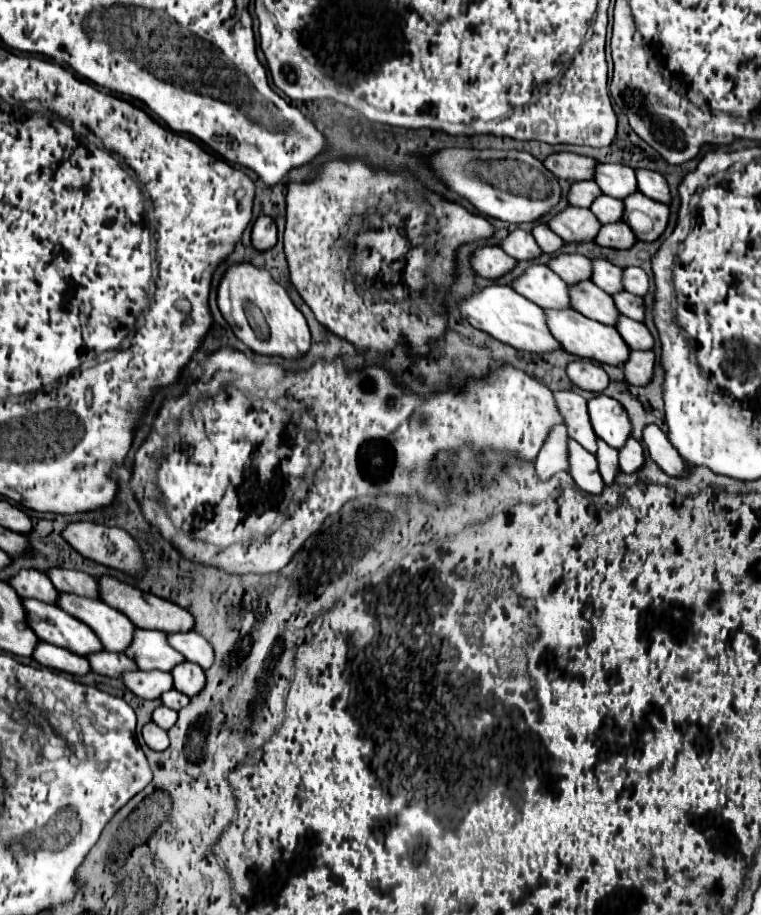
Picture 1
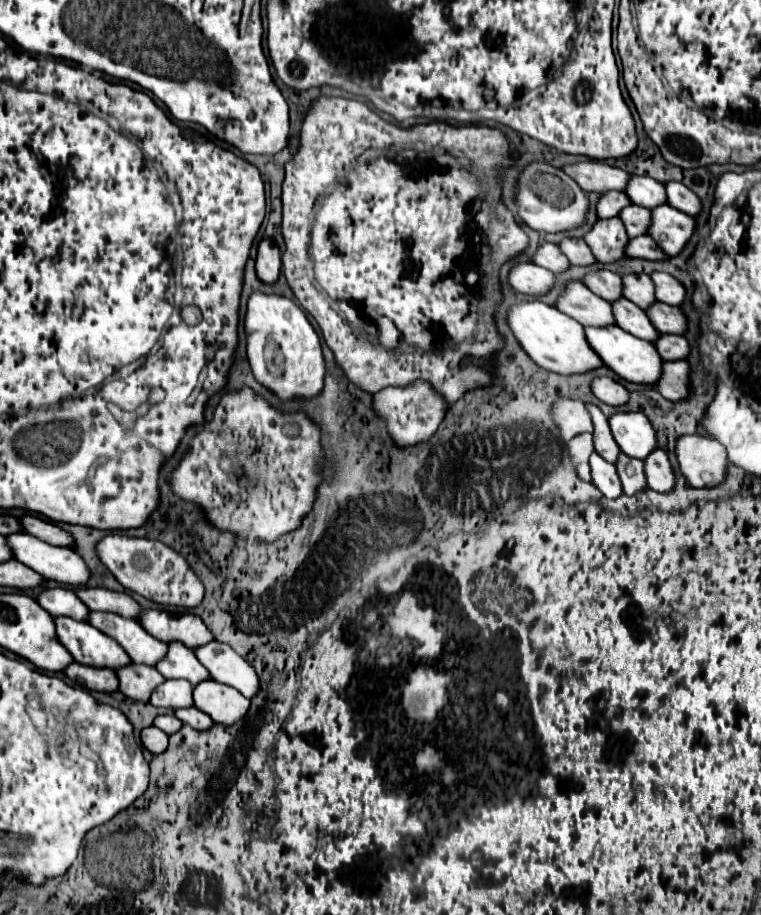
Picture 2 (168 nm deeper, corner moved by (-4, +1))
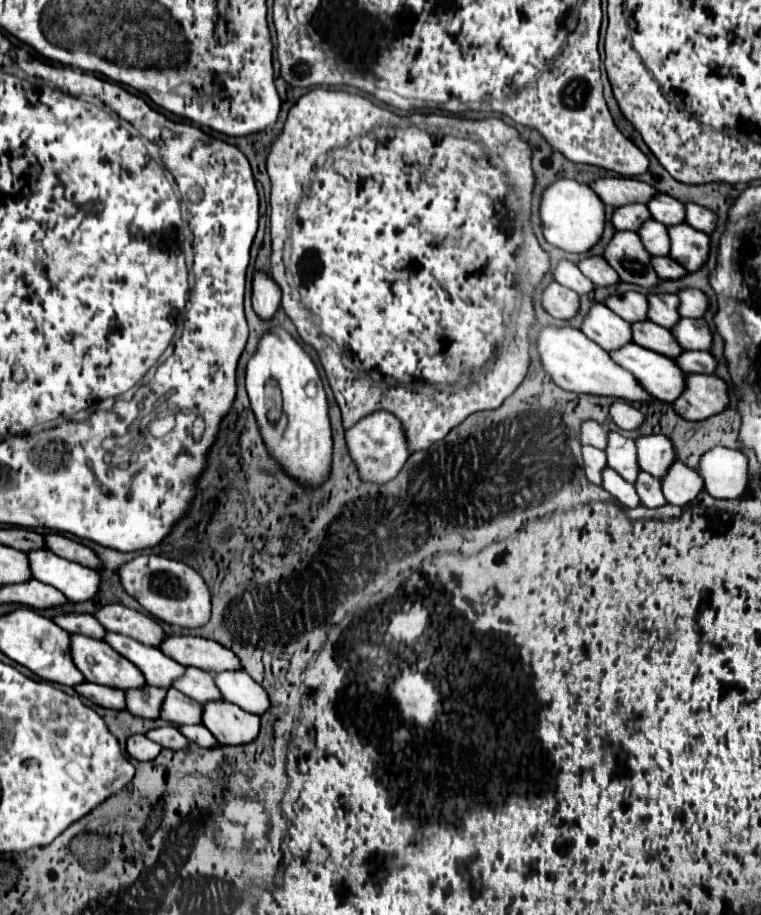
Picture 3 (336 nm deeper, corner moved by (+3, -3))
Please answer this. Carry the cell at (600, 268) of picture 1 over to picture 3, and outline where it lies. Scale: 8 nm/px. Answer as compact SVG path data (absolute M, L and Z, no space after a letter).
M649 294L649 320L665 326L665 328L673 328L681 316L679 316L679 298L675 294Z

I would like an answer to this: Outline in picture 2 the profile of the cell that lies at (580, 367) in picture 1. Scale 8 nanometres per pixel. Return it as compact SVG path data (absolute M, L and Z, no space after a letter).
M596 376L592 380L590 388L592 388L592 394L598 400L602 400L602 402L606 402L610 406L620 406L620 404L624 404L628 400L628 390L620 382L616 382L616 380L608 378L608 376Z

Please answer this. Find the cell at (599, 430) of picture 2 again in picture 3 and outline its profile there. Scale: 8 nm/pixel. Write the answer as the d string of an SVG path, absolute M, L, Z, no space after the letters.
M609 432L609 444L607 444L607 462L613 470L617 470L627 482L635 482L637 474L641 472L639 462L637 462L637 446L633 440Z

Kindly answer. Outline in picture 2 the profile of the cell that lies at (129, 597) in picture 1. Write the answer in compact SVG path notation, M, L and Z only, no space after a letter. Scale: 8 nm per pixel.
M142 608L138 622L148 634L162 642L178 640L190 648L196 648L214 640L210 630L206 630L204 622L196 614L170 614L166 610Z

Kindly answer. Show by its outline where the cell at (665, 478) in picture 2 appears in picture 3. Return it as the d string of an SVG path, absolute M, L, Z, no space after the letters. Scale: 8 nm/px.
M675 462L665 478L661 478L663 494L669 504L685 506L695 500L703 490L705 482L701 482L701 474L697 470L685 466L683 462Z

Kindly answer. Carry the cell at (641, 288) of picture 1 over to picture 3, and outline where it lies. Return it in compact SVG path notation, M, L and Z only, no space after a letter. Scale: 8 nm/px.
M679 290L681 316L687 318L703 318L709 310L709 298L701 290Z

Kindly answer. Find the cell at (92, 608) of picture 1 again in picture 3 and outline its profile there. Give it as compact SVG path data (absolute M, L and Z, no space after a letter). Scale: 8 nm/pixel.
M107 632L105 642L115 652L119 652L127 660L131 660L143 672L145 680L151 686L169 690L173 686L173 682L177 678L181 678L181 674L185 674L185 666L177 664L175 660L171 660L169 656L165 656L161 650L157 650L153 646L145 646L133 638L127 638L127 636L115 634L115 632Z

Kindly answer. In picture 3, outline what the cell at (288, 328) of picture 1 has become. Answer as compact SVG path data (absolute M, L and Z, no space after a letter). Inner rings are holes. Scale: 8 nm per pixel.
M271 328L259 340L259 348L247 364L247 394L263 444L285 474L293 474L293 478L301 478L301 482L309 482L311 486L325 482L333 456L327 396L313 360L283 328ZM269 380L277 382L283 396L283 414L275 424L275 432L269 432L269 420L265 416L265 384Z

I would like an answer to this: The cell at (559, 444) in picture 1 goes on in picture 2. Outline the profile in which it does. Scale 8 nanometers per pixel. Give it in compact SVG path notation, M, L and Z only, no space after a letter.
M584 432L584 434L578 434L576 438L572 438L568 444L566 444L566 450L568 450L568 456L570 456L570 462L578 474L580 480L584 482L590 482L590 466L588 466L588 458L590 454L594 452L594 446L592 446L592 434Z

